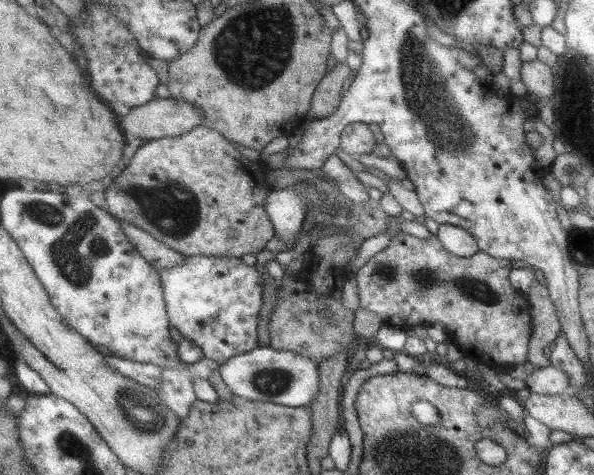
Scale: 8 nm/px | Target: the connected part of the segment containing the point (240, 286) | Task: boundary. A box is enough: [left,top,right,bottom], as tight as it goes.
[116,218,263,365]

